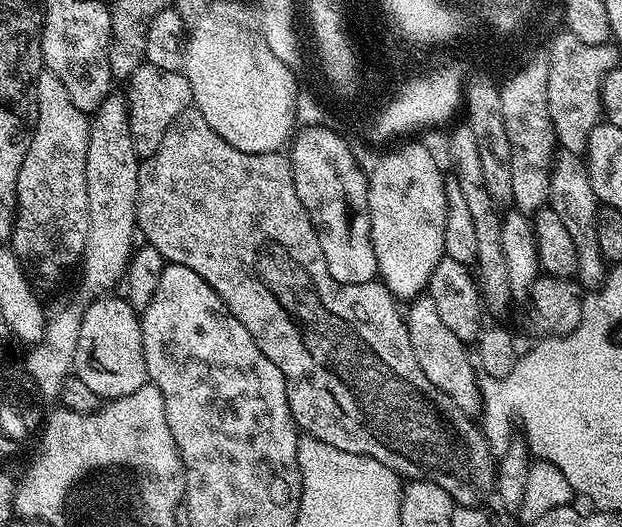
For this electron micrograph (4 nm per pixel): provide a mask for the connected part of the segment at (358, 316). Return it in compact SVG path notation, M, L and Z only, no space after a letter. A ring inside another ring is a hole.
M195 109L184 111L169 126L163 137L163 145L159 145L156 153L149 159L140 160L137 229L142 236L145 234L144 242L158 250L166 264L187 265L187 269L199 273L199 277L203 277L203 281L207 281L207 285L211 285L211 289L219 293L227 309L242 323L247 333L255 337L255 345L259 345L259 349L263 349L263 353L267 353L267 357L271 357L275 365L279 365L279 373L283 373L285 378L287 401L293 414L293 421L302 432L324 443L333 443L335 449L369 455L406 480L426 479L437 483L443 489L447 489L449 496L461 505L476 504L477 490L480 489L481 483L494 482L495 456L489 449L484 430L478 424L476 427L473 424L476 422L465 415L463 409L459 409L459 405L455 405L455 401L451 401L451 397L443 393L443 389L435 389L435 385L427 381L423 369L419 369L419 361L415 361L415 349L411 349L411 337L407 333L405 317L402 308L397 308L399 303L395 296L380 281L347 285L331 277L331 269L327 269L327 257L323 257L323 248L319 245L315 225L311 225L311 217L303 209L299 193L295 193L295 177L288 154L281 151L243 153L227 145L227 141L223 141L223 137L219 137L219 133L215 133L215 129L207 125L207 121L203 121L203 113Z

